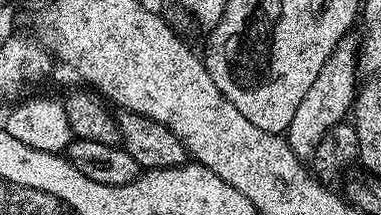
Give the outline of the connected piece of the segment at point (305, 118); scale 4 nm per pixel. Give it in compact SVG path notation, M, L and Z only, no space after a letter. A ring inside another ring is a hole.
M344 37L337 42L323 69L319 69L319 77L315 77L311 89L307 89L303 101L299 101L295 117L291 117L287 138L291 149L302 161L312 160L325 135L350 114L359 85L359 43L356 38L351 38Z

